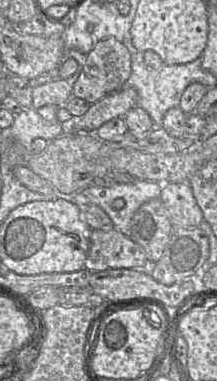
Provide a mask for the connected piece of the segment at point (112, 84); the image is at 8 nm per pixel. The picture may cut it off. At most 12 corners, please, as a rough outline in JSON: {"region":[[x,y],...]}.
{"region":[[114,37],[87,54],[72,95],[93,104],[124,87],[127,47]]}

